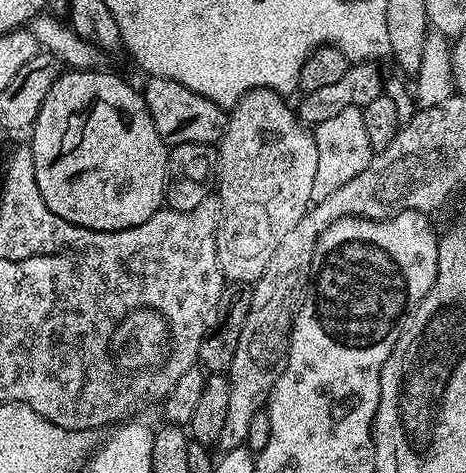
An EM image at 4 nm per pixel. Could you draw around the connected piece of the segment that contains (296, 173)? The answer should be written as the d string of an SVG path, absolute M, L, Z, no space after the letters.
M249 90L247 94L239 98L238 102L229 111L226 119L226 131L216 143L218 151L218 173L216 175L216 197L222 205L222 219L218 222L218 243L216 244L216 256L220 260L223 279L230 284L253 284L268 268L268 260L272 260L272 252L276 252L280 240L284 240L287 232L292 232L296 224L306 215L306 211L312 205L312 183L316 181L316 144L313 133L300 121L295 107L289 106L283 95L274 90Z

